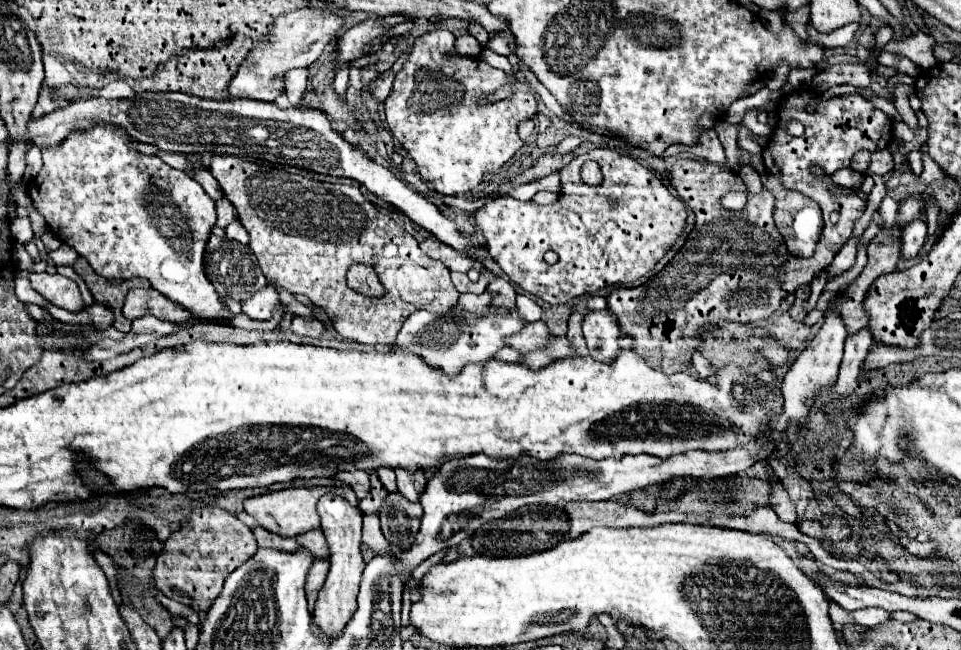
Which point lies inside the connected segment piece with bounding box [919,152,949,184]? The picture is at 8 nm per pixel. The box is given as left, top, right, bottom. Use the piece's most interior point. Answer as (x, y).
(931, 172)

